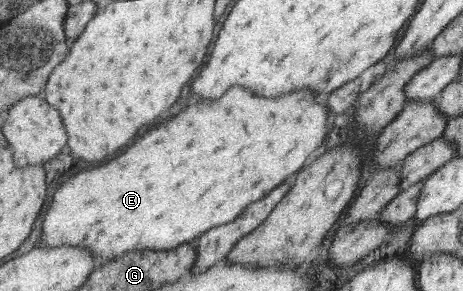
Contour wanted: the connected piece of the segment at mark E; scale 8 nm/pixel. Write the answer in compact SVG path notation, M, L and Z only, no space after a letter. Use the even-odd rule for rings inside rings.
M233 87L231 91L227 91L227 95L223 95L223 99L219 99L215 103L199 103L197 107L185 109L175 119L171 119L167 125L163 125L163 127L147 133L139 143L135 143L133 147L129 147L123 155L115 157L107 165L101 165L97 169L83 171L83 173L75 175L75 179L69 179L63 187L59 187L57 193L53 195L53 203L51 203L49 213L45 215L45 221L43 221L41 245L45 245L45 247L85 245L85 247L91 249L96 259L99 259L102 263L107 263L116 257L122 258L130 251L145 251L147 249L151 251L171 250L177 249L184 243L196 242L198 238L211 231L214 227L231 223L239 215L243 214L243 211L251 206L251 203L266 199L287 178L298 174L321 151L331 130L331 128L327 127L329 127L329 109L326 106L325 99L317 95L317 93L297 91L297 93L291 93L291 95L283 95L279 99L265 99L265 97L253 95L251 91L247 91L243 87Z

